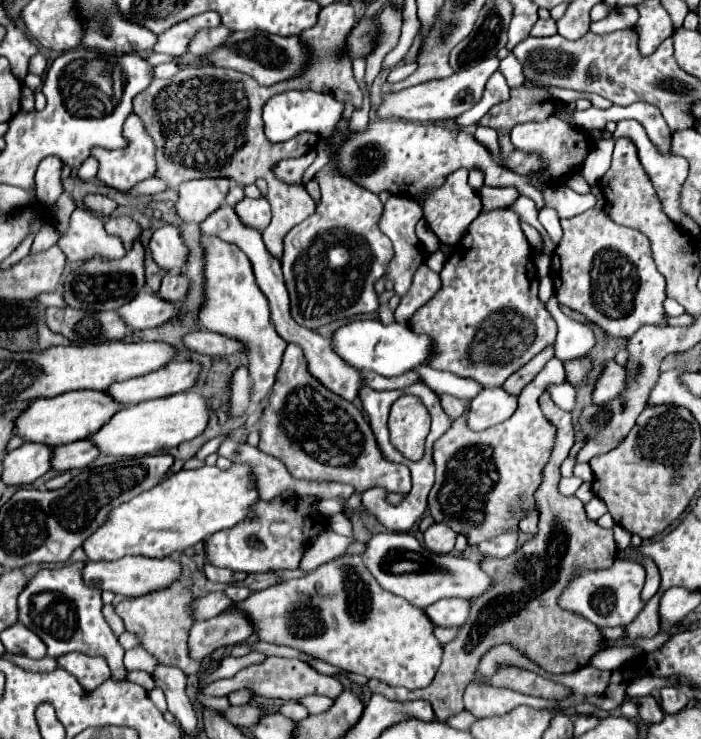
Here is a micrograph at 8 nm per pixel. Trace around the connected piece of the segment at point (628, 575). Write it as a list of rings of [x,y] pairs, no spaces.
[[[616,560],[608,570],[592,570],[592,572],[576,570],[574,578],[568,580],[568,586],[559,598],[559,606],[580,614],[586,620],[592,620],[592,624],[598,628],[626,626],[646,606],[646,602],[640,596],[642,586],[644,586],[644,568],[636,562]]]

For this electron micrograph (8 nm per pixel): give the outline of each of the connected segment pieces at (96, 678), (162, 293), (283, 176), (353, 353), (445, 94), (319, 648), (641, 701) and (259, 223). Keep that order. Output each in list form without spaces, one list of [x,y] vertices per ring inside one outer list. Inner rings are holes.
[[[70,652],[56,658],[56,662],[60,668],[76,676],[84,692],[94,692],[110,676],[110,668],[104,656],[84,656],[80,652]]]
[[[168,272],[162,278],[162,286],[158,290],[158,296],[166,302],[182,302],[188,292],[188,278],[184,272]]]
[[[308,152],[308,154],[302,156],[302,158],[282,160],[280,164],[276,164],[274,172],[276,172],[276,176],[280,176],[280,180],[284,180],[284,182],[288,182],[288,184],[300,184],[302,172],[314,162],[314,158],[316,158],[316,152]]]
[[[354,320],[332,334],[332,350],[360,372],[378,372],[382,376],[400,376],[430,358],[430,340],[414,334],[406,324],[384,326],[378,320]]]
[[[488,58],[476,64],[474,68],[454,72],[448,78],[430,80],[430,82],[394,92],[394,94],[384,94],[376,110],[376,116],[378,118],[400,118],[400,120],[410,120],[410,122],[434,122],[434,120],[444,120],[444,118],[456,118],[458,114],[470,110],[480,100],[488,76],[496,70],[498,70],[498,58]]]
[[[344,554],[336,560],[322,564],[320,568],[306,574],[304,578],[286,580],[268,590],[254,592],[242,602],[228,600],[222,592],[214,592],[204,598],[196,598],[194,600],[194,616],[196,616],[196,620],[208,620],[212,616],[218,616],[228,606],[236,606],[252,618],[254,633],[260,636],[262,642],[284,644],[284,646],[296,648],[316,660],[328,662],[346,672],[356,672],[366,678],[376,678],[390,686],[402,686],[408,690],[426,688],[434,680],[434,674],[440,666],[442,646],[432,634],[432,622],[424,616],[424,612],[420,608],[408,604],[404,598],[394,596],[392,592],[382,590],[376,584],[376,580],[372,578],[372,574],[364,568],[360,556],[356,556],[356,554],[352,554],[352,556]],[[300,608],[304,608],[304,620],[296,618],[296,612]]]
[[[644,696],[644,698],[636,698],[634,700],[638,704],[638,716],[644,720],[644,722],[660,722],[662,720],[662,712],[660,712],[660,706],[658,702],[654,700],[654,696]]]
[[[244,198],[234,206],[234,210],[248,228],[254,228],[258,232],[270,224],[270,204],[266,198]]]

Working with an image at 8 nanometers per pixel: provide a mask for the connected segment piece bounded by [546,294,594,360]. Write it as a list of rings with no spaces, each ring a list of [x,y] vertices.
[[[556,294],[546,302],[548,312],[558,324],[558,336],[554,342],[554,356],[560,360],[570,360],[570,358],[580,358],[584,356],[592,346],[594,346],[594,332],[588,324],[574,322],[568,316],[562,314],[560,304],[556,300]]]

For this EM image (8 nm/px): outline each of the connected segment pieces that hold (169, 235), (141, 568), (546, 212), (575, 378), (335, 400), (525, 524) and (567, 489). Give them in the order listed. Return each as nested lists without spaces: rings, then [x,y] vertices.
[[[170,224],[156,228],[146,248],[150,250],[154,262],[164,270],[182,268],[188,258],[188,248],[184,246],[184,240],[180,238],[178,228]]]
[[[124,556],[114,562],[88,562],[82,568],[82,578],[88,586],[98,586],[102,592],[114,592],[120,596],[144,596],[156,588],[172,584],[180,578],[180,564],[172,558],[146,558],[146,556]]]
[[[542,208],[540,210],[540,224],[546,228],[552,244],[558,244],[560,236],[562,236],[562,226],[560,226],[558,214],[552,208]]]
[[[580,358],[580,360],[570,360],[566,362],[566,376],[572,384],[582,384],[586,380],[586,374],[590,370],[590,362],[586,358]]]
[[[288,344],[284,350],[270,402],[260,418],[260,450],[280,458],[290,476],[298,480],[352,484],[356,494],[374,486],[400,494],[408,494],[410,488],[408,468],[384,460],[370,424],[352,402],[328,392],[308,376],[302,350],[296,344]]]
[[[532,512],[532,514],[528,514],[528,516],[522,518],[522,522],[520,522],[520,530],[522,530],[524,534],[532,536],[532,534],[536,534],[536,524],[538,524],[538,514]]]
[[[562,478],[560,480],[560,492],[564,494],[564,496],[572,496],[574,492],[580,488],[580,484],[582,484],[582,480],[580,478]]]

